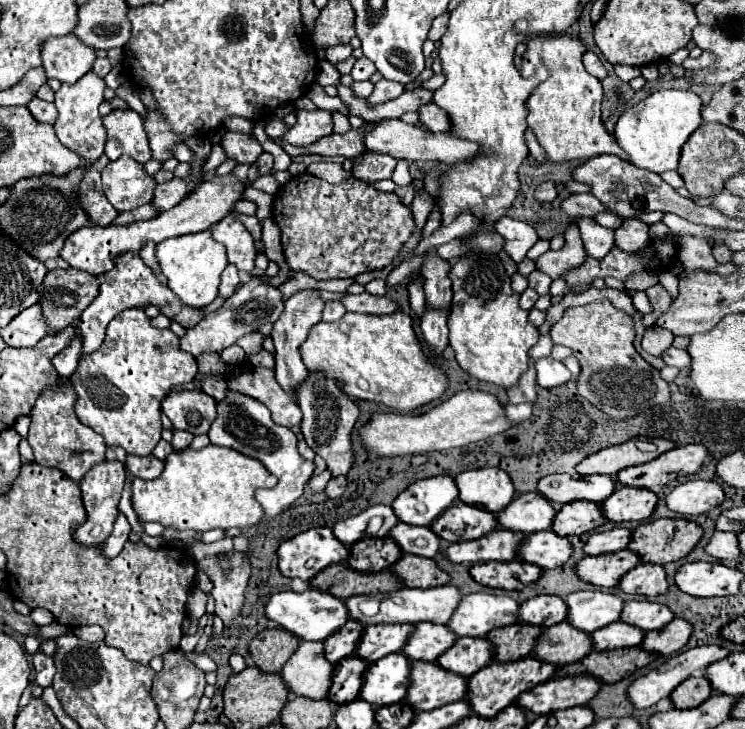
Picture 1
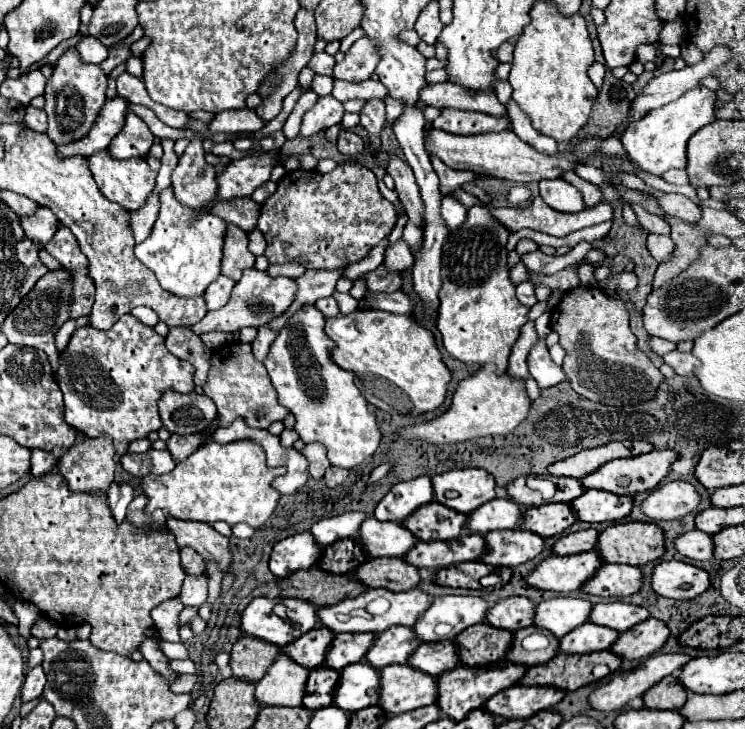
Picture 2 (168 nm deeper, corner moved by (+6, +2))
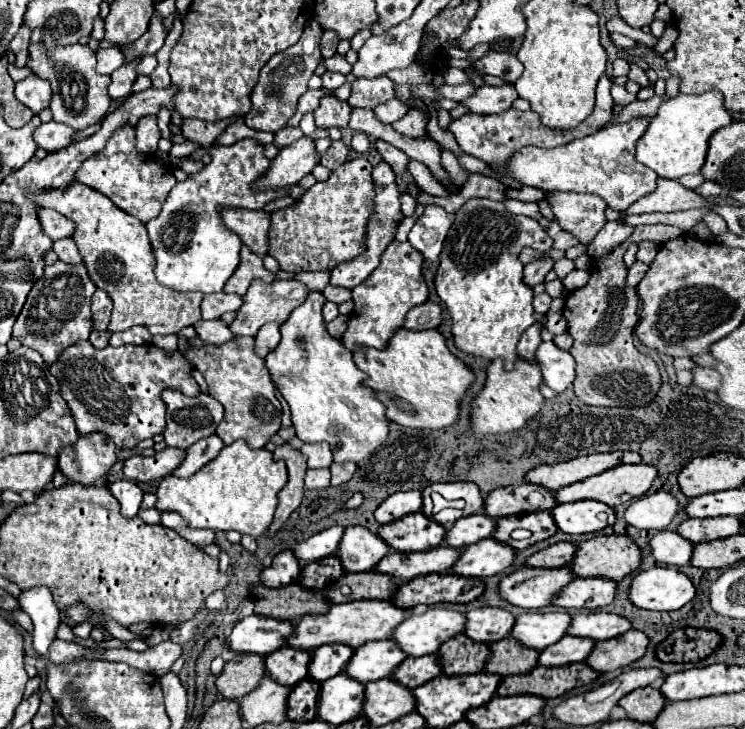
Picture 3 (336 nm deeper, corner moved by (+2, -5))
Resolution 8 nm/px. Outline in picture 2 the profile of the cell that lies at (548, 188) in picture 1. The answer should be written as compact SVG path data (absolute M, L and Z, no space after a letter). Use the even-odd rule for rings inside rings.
M542 179L538 185L540 185L540 197L552 209L564 213L576 213L584 209L582 193L564 179Z

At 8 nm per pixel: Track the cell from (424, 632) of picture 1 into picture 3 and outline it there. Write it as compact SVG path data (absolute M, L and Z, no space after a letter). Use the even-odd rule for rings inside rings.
M392 640L368 642L354 650L348 666L344 668L344 674L352 680L358 680L360 684L376 682L392 676L394 668L404 658L406 656L400 652L400 648L396 648L396 644L392 644Z

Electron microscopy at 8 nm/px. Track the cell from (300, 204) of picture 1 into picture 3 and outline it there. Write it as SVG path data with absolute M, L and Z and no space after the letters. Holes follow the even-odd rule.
M354 158L344 162L338 170L330 174L326 182L316 182L296 206L278 210L272 214L272 232L270 232L270 256L278 260L280 268L286 272L314 272L314 270L332 270L336 264L354 260L364 250L364 232L368 216L372 212L372 166L364 158Z

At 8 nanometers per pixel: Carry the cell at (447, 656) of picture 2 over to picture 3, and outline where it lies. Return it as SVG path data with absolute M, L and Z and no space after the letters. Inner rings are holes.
M430 654L430 656L424 656L424 658L408 656L408 658L392 672L392 678L394 678L396 682L400 682L402 686L406 686L406 688L412 690L412 688L422 686L422 684L426 684L428 680L436 678L438 674L442 674L438 656L436 656L436 654Z

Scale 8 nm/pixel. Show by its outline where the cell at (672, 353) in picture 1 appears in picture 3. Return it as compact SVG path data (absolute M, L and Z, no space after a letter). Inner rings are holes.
M698 366L698 368L692 370L692 374L694 374L694 384L704 388L704 390L714 390L716 392L722 384L722 376L714 368Z

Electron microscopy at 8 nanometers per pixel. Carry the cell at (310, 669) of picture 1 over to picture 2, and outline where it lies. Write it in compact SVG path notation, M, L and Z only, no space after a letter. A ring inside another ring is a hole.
M280 653L266 675L256 683L256 697L262 705L300 707L310 671L286 653Z

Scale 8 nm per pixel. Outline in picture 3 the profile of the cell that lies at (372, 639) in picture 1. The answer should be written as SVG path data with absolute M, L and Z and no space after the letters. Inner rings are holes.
M330 644L324 648L316 648L316 652L312 652L310 656L310 664L308 664L308 678L322 682L328 680L336 674L340 674L346 666L346 662L352 656L352 648L342 646L342 644Z

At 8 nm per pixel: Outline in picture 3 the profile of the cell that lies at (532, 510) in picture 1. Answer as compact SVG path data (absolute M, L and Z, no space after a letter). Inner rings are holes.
M472 514L466 518L456 520L444 536L444 544L448 544L450 548L464 548L468 544L474 544L478 540L490 538L492 536L492 528L496 528L496 518L490 518L486 514Z

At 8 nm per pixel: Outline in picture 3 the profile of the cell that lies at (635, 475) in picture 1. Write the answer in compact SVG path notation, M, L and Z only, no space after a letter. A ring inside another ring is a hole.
M636 464L636 466L616 466L608 472L602 472L600 476L590 476L588 480L580 480L576 484L570 484L566 488L560 488L554 494L554 500L558 504L566 504L566 502L578 502L578 500L596 500L596 502L604 502L608 506L618 506L622 502L630 502L642 494L648 492L652 480L658 476L658 472L652 468L652 466L644 466L644 464Z

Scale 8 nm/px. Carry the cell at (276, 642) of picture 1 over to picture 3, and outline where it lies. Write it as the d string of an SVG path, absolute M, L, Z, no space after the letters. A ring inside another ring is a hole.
M236 654L226 662L220 676L216 676L216 690L222 698L240 700L256 688L264 678L264 658L262 656L244 656Z

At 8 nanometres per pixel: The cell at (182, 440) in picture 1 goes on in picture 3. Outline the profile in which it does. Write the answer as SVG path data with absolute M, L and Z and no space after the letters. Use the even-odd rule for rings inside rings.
M212 434L204 440L198 440L196 444L192 444L192 448L186 450L184 462L172 474L174 476L192 476L204 464L208 464L222 450L222 446L224 446L224 442L216 434Z

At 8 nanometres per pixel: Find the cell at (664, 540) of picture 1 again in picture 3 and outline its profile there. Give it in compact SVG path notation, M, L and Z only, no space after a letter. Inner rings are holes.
M596 536L586 542L576 544L576 554L568 562L568 568L578 578L608 578L620 582L626 574L634 572L640 566L640 550L628 536Z

